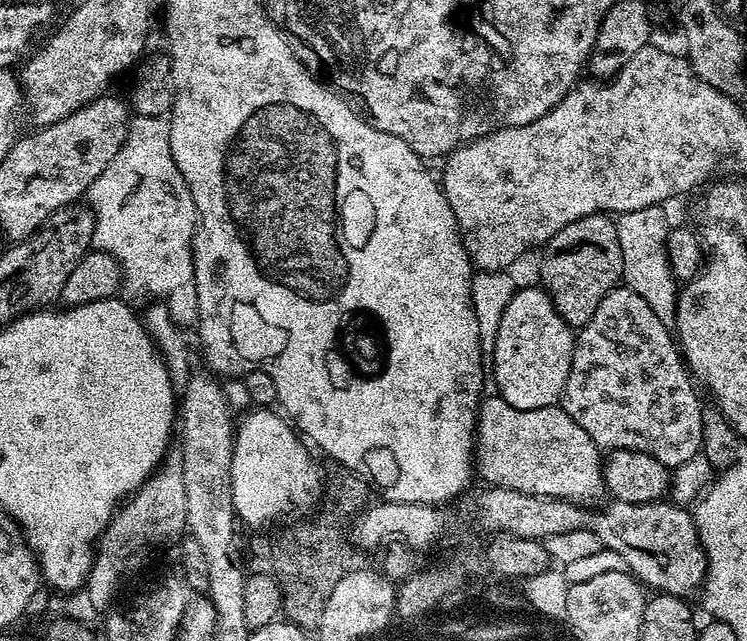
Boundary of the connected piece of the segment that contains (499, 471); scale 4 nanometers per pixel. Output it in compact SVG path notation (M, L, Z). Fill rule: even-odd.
M499 394L494 396L484 396L480 402L480 410L476 414L474 472L479 479L480 476L484 479L483 483L485 485L493 488L514 490L515 492L521 492L527 496L549 496L555 500L569 500L572 504L583 504L585 506L599 505L606 496L602 465L602 449L594 442L594 438L590 438L590 434L586 434L586 430L582 430L582 426L578 426L578 422L574 422L574 418L570 418L570 414L564 412L563 407L553 406L550 408L543 408L542 410L518 410L514 406L510 406L510 402L506 402Z

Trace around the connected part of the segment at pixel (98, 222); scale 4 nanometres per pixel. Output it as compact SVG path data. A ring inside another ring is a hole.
M133 115L128 122L128 139L114 154L110 166L94 178L86 193L87 207L95 217L92 243L120 263L122 292L143 302L160 301L169 308L174 323L188 330L199 321L198 290L194 282L192 241L196 239L198 217L194 198L186 186L186 178L178 170L170 150L170 126L162 116Z

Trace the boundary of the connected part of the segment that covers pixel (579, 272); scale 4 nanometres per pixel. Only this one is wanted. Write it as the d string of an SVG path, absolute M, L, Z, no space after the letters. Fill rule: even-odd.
M595 212L592 216L578 218L562 226L562 230L548 240L543 252L539 283L554 302L558 314L562 314L573 330L579 330L594 318L598 302L602 302L608 291L621 283L624 274L622 246L618 242L613 217Z

